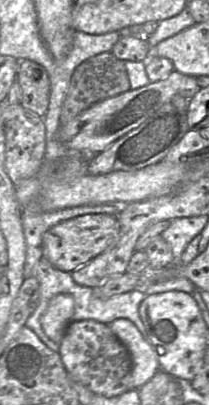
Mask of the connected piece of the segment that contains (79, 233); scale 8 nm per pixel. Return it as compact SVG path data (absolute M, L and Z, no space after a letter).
M87 214L68 219L50 228L43 235L43 256L57 269L73 272L106 251L119 235L118 216Z

